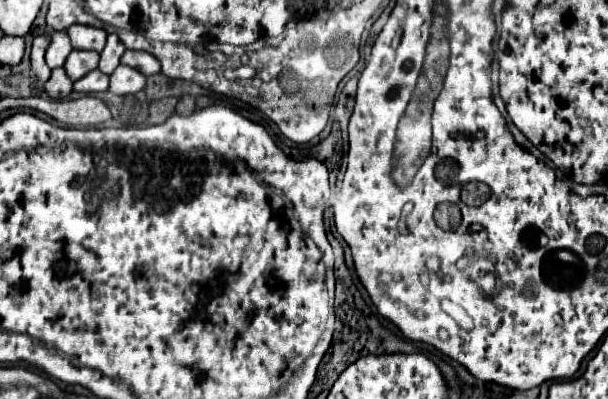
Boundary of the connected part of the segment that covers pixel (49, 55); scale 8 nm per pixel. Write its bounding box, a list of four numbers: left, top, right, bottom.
[46,29,72,69]

